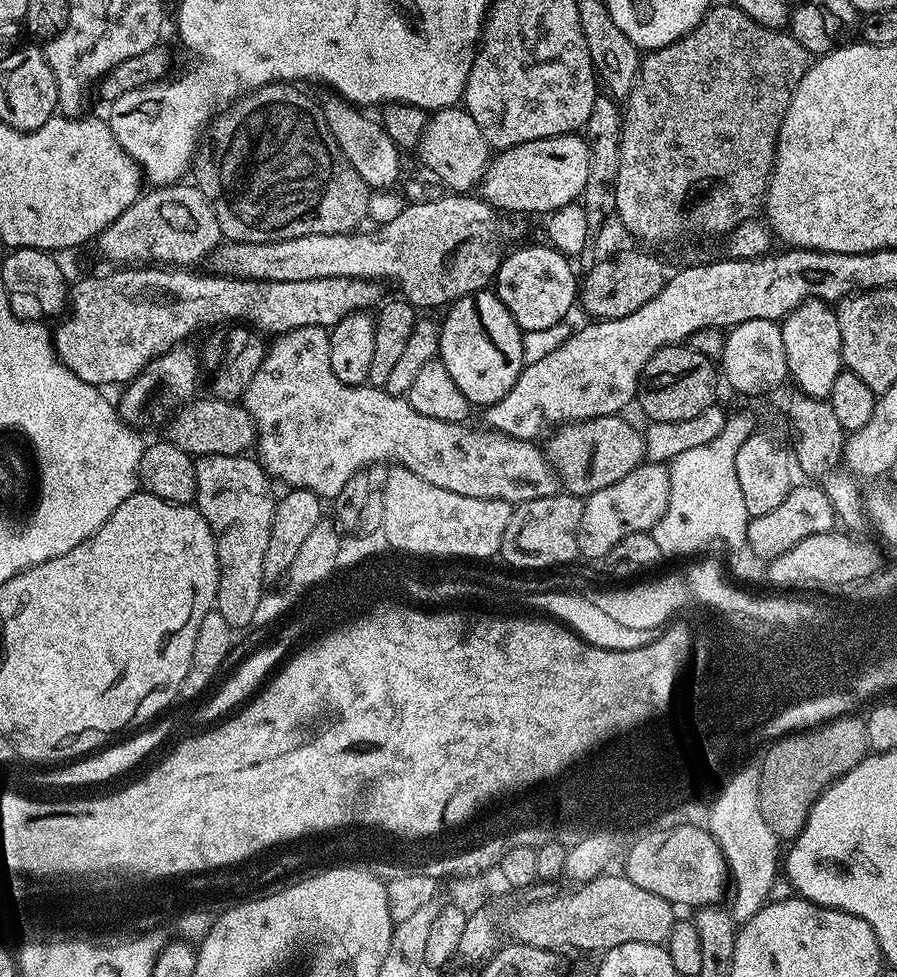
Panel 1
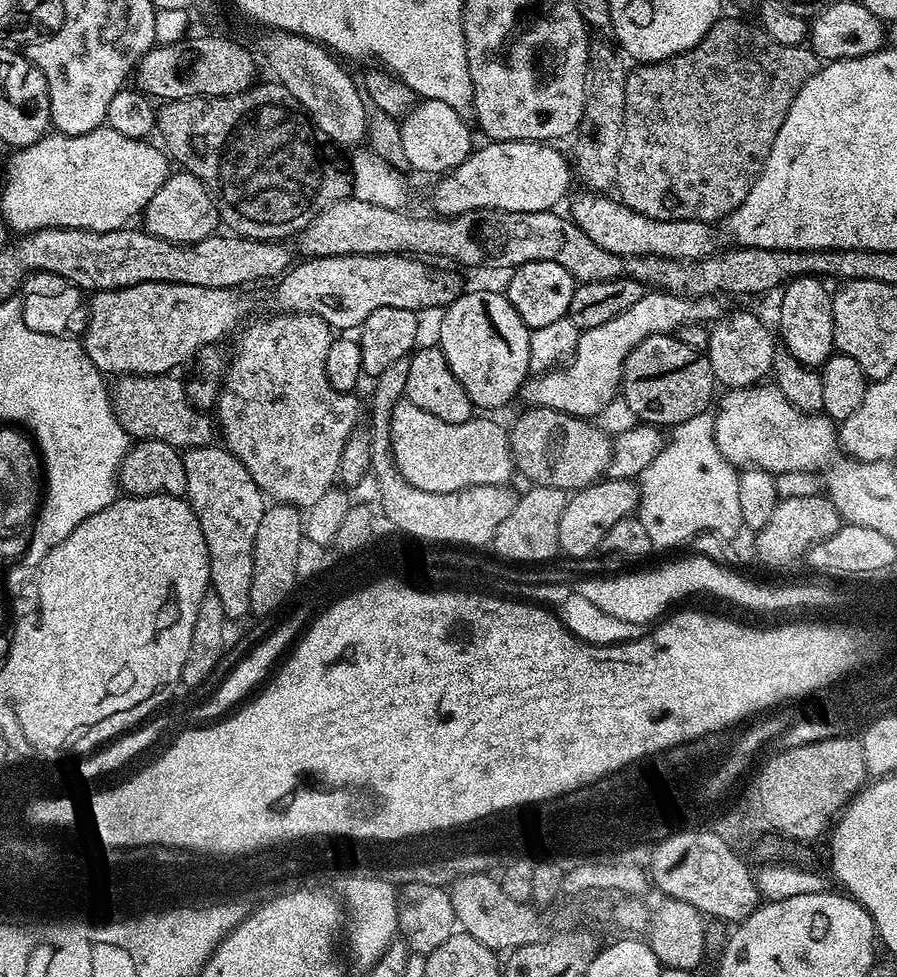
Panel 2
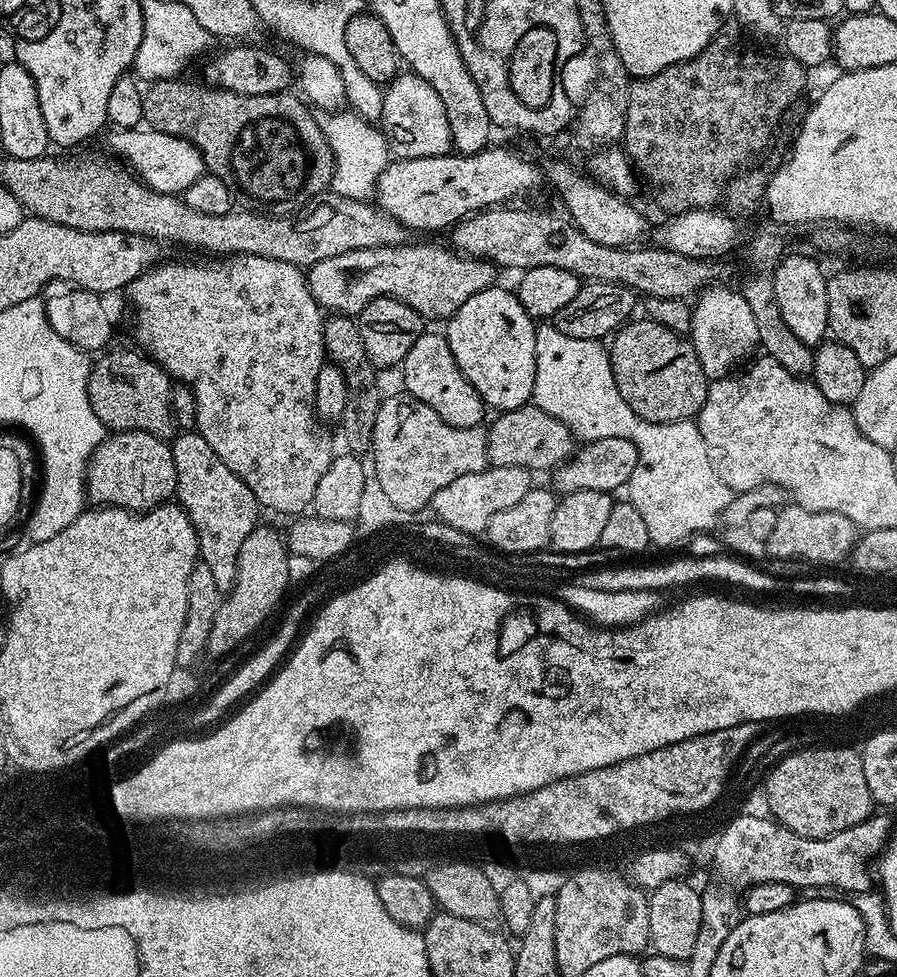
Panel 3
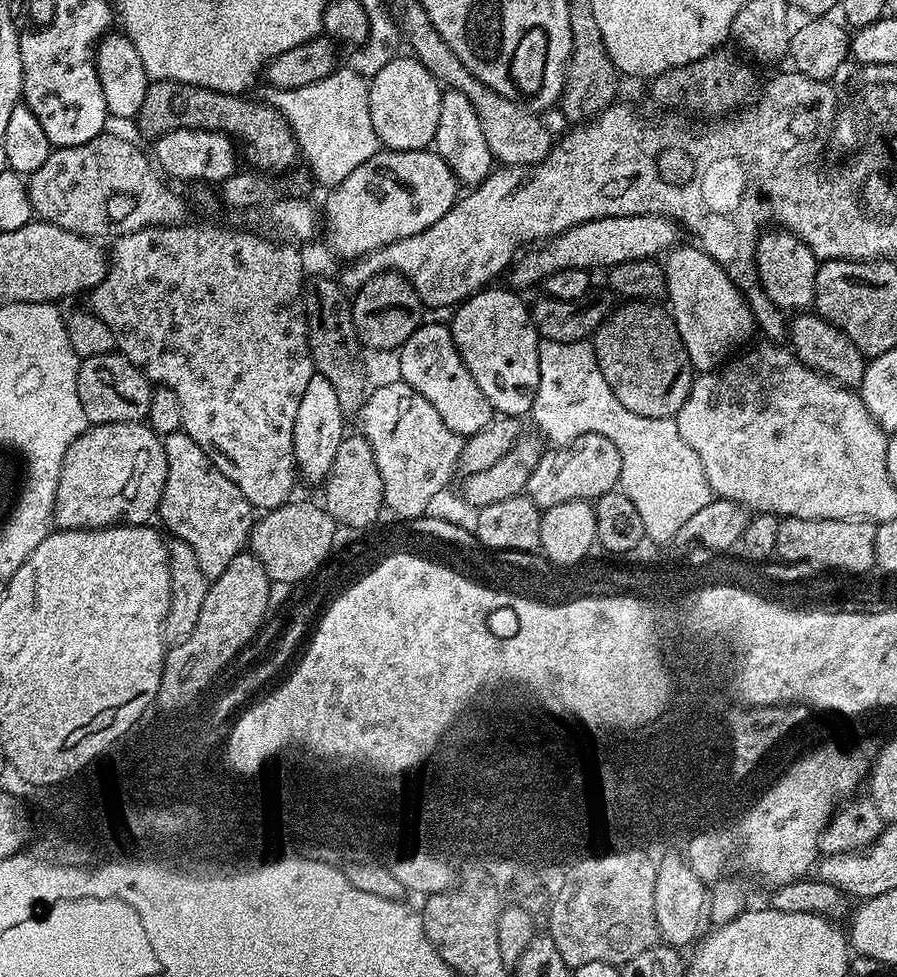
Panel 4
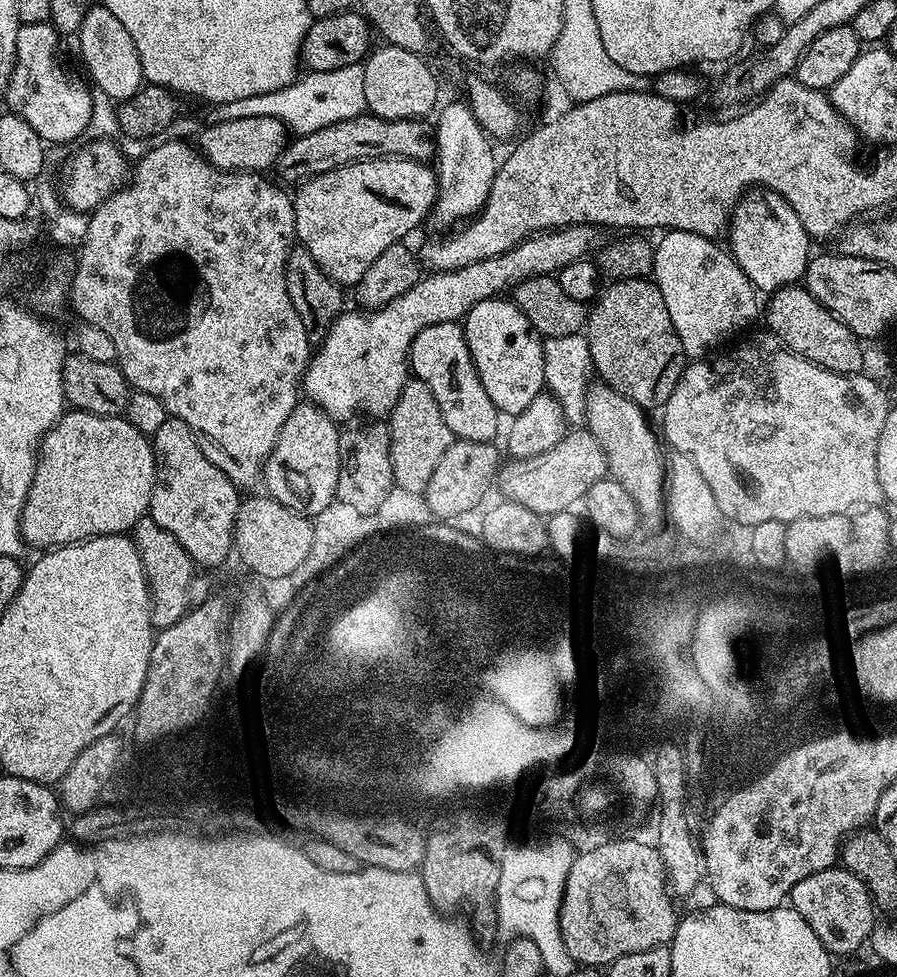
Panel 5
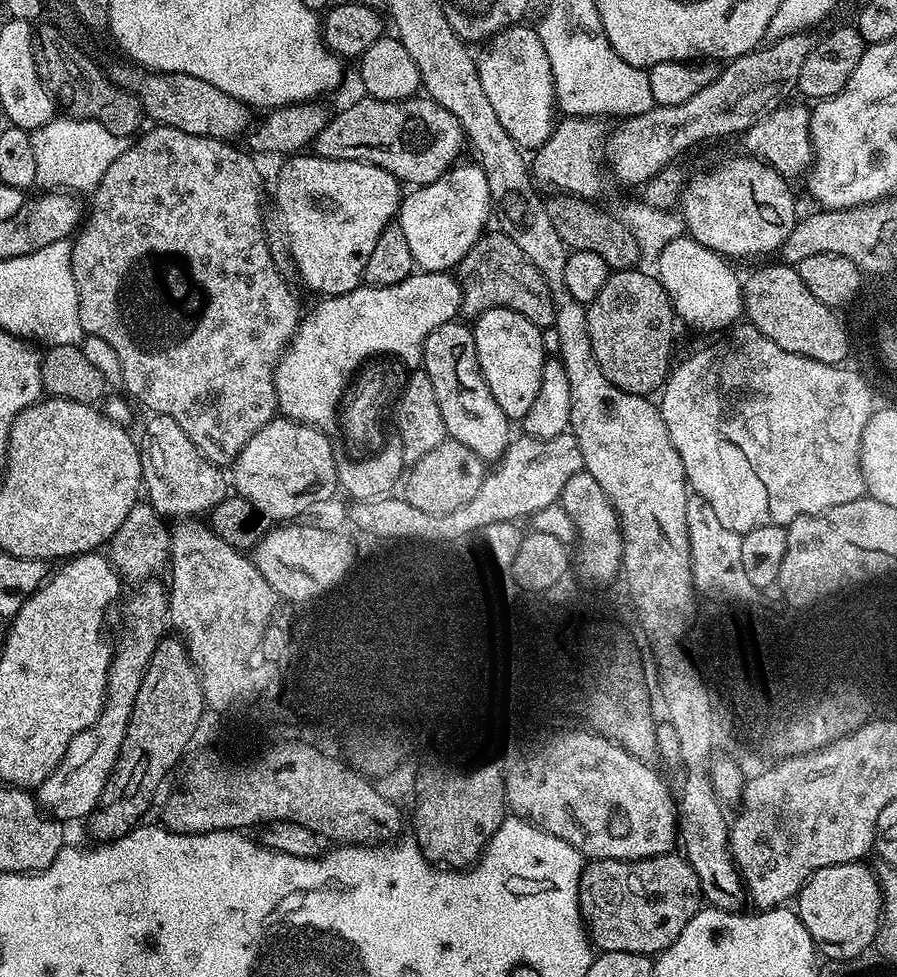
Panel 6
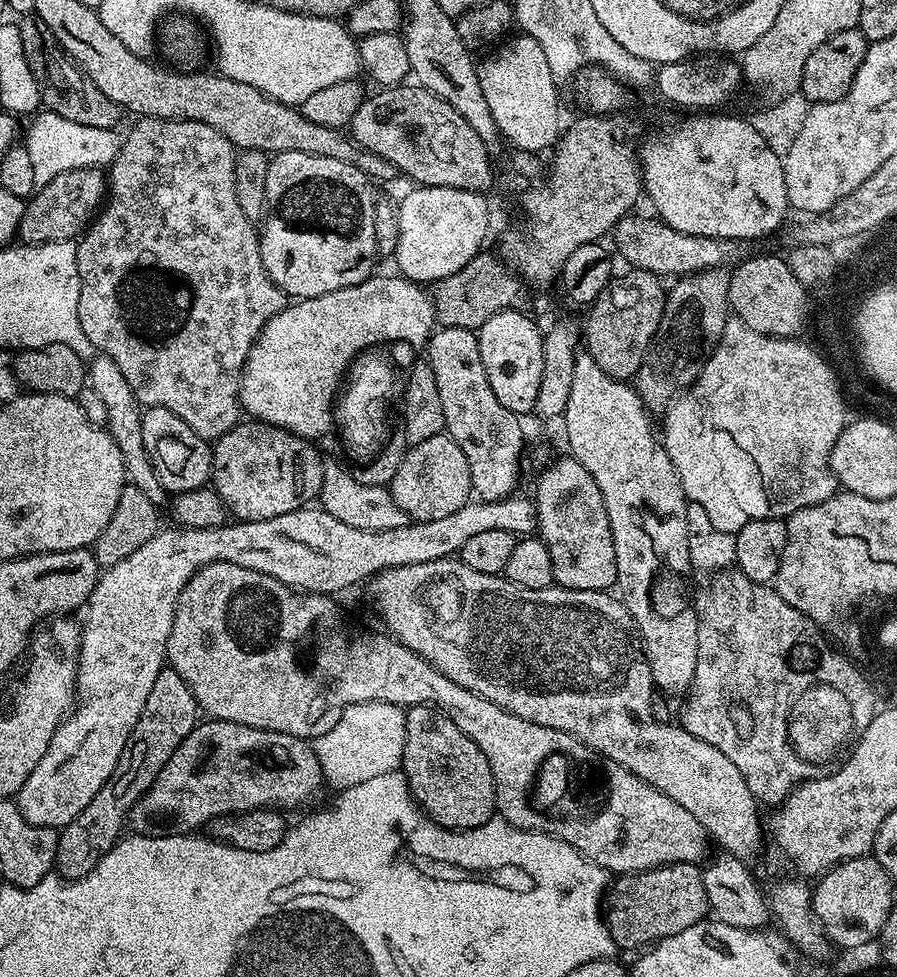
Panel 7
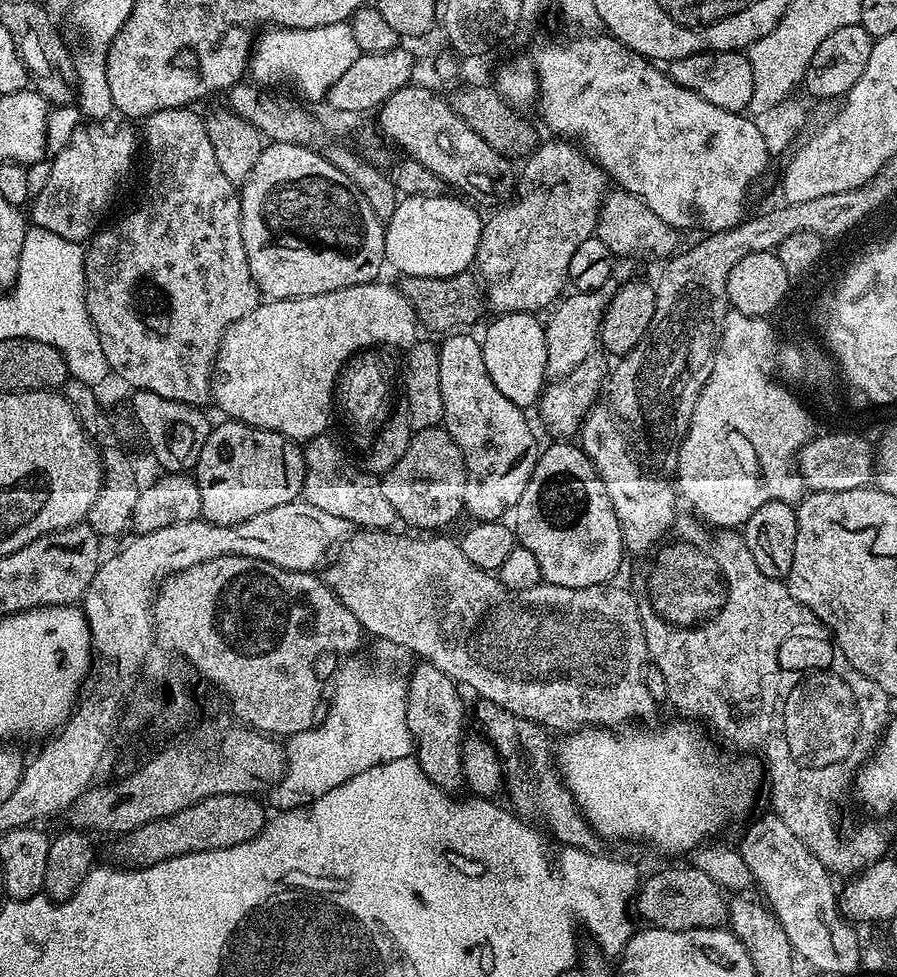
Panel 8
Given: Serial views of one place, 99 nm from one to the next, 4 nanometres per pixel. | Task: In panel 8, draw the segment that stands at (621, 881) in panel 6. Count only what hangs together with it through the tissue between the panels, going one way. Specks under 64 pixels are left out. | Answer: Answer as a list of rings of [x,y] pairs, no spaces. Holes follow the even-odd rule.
[[[694,866],[688,868],[664,868],[653,876],[645,875],[634,897],[634,912],[644,919],[645,925],[653,928],[665,928],[666,930],[694,930],[695,928],[723,928],[729,923],[728,905],[725,893],[719,884],[710,878],[710,874],[702,874]]]

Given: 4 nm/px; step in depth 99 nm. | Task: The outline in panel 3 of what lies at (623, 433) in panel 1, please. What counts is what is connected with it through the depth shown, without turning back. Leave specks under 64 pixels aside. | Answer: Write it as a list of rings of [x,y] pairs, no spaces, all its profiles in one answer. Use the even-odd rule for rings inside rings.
[[[529,402],[509,412],[501,412],[495,418],[497,420],[492,425],[489,423],[486,428],[488,462],[493,468],[518,466],[527,468],[533,474],[548,474],[565,464],[574,454],[572,431],[534,403]]]

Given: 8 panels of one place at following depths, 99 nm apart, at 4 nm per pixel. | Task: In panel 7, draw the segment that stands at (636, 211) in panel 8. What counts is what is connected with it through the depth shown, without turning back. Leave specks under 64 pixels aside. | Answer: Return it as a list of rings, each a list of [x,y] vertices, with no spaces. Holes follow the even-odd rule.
[[[636,215],[623,216],[616,223],[614,229],[616,248],[620,251],[621,258],[625,260],[625,265],[654,272],[661,278],[668,278],[671,272],[691,274],[704,272],[708,268],[735,266],[740,261],[747,260],[754,252],[753,247],[744,240],[682,234],[659,218],[653,218],[651,215],[649,215],[650,217]]]

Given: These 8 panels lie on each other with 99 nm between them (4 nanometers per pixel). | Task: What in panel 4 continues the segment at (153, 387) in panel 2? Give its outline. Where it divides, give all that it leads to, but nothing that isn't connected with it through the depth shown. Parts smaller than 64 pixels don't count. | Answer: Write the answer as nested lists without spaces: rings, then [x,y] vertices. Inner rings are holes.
[[[119,351],[101,356],[85,356],[81,359],[78,370],[78,399],[82,402],[82,410],[86,410],[89,425],[143,421],[150,410],[153,387],[153,381],[149,380],[146,373],[138,366],[134,366],[134,362],[120,355]]]

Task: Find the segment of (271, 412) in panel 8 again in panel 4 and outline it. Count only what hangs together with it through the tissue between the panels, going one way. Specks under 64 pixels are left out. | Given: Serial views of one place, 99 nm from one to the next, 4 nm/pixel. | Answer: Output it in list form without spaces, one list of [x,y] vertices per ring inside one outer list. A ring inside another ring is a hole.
[[[607,216],[587,220],[578,226],[567,228],[551,242],[525,251],[511,269],[510,277],[512,276],[513,284],[511,287],[521,290],[520,288],[532,288],[535,284],[536,287],[543,285],[544,279],[558,270],[571,268],[607,270],[622,262],[650,260],[659,257],[659,252],[664,254],[676,248],[678,244],[676,239],[679,236],[682,236],[681,229],[673,220],[667,220],[664,216]]]

